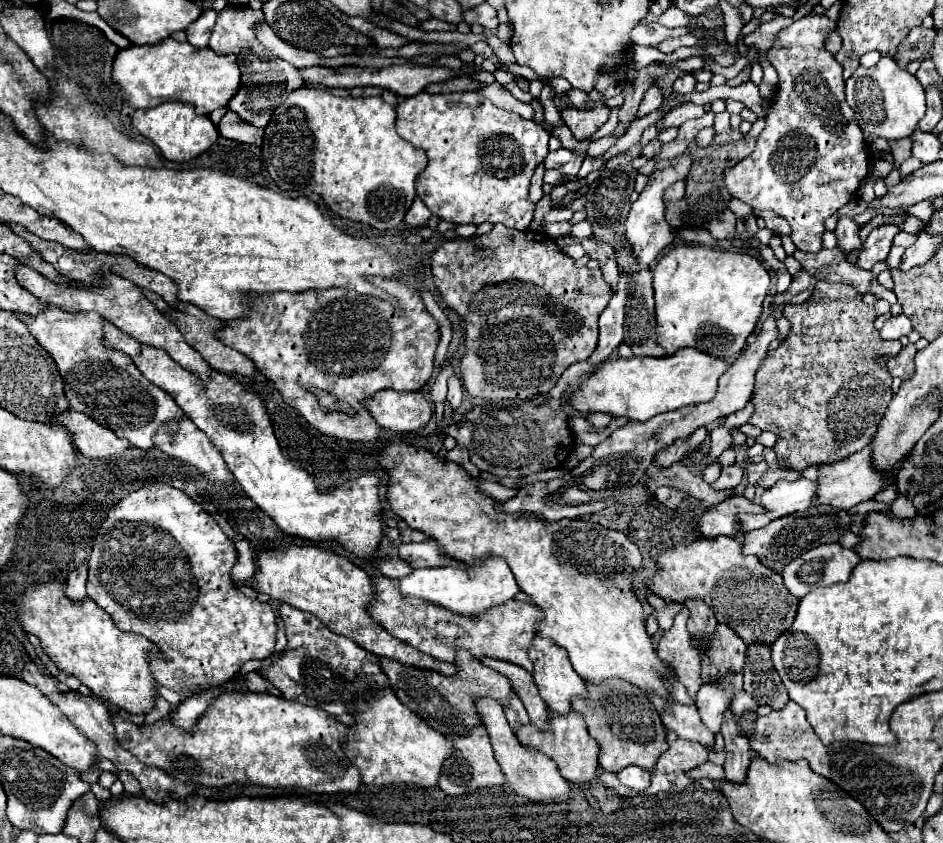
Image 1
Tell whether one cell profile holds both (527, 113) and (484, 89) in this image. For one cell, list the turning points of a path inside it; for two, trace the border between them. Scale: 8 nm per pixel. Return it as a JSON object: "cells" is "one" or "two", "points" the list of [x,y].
{"cells":"one","points":[[506,99]]}

